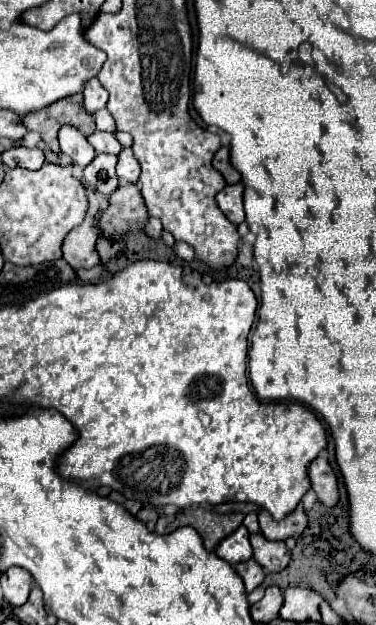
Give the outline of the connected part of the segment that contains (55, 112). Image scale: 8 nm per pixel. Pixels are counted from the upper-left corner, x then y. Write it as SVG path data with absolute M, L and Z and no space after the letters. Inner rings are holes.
M75 94L75 96L67 96L63 100L53 102L51 106L31 112L23 118L23 124L29 130L37 130L43 138L43 142L53 150L59 152L59 144L57 144L57 132L63 124L73 124L75 128L79 128L85 136L95 132L95 122L93 118L85 112L83 108L83 96Z

